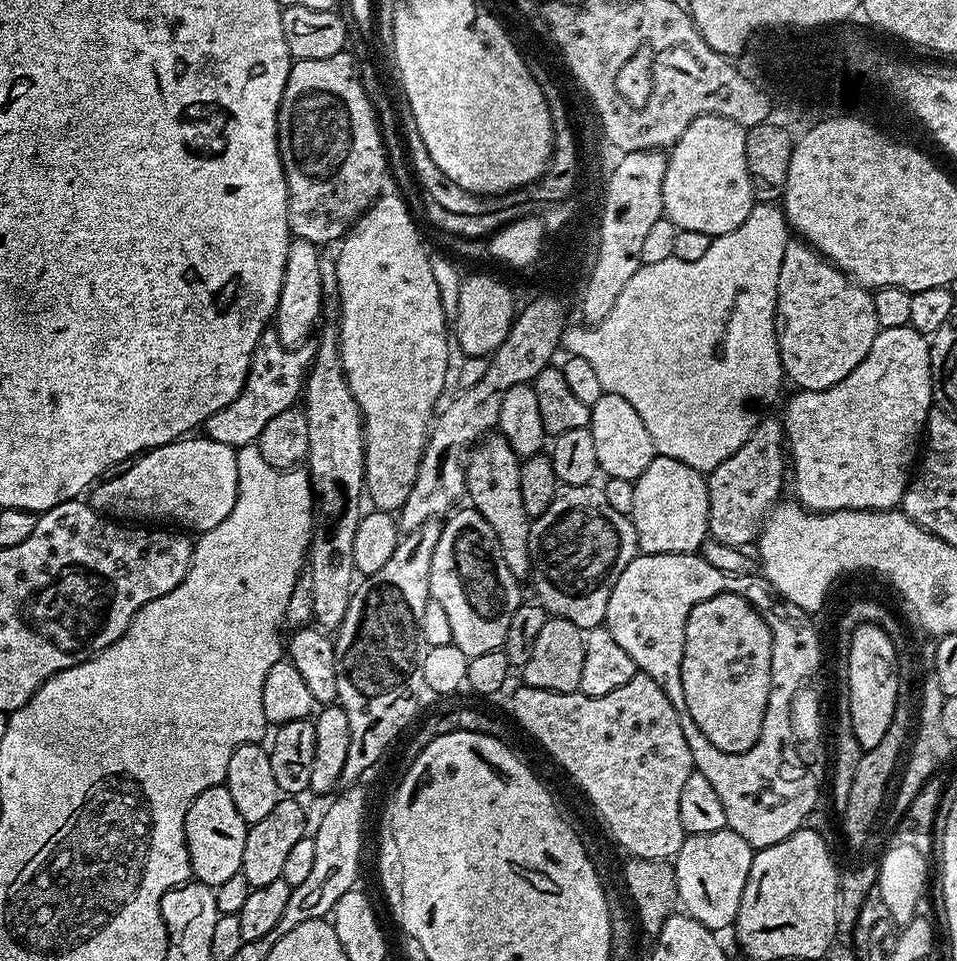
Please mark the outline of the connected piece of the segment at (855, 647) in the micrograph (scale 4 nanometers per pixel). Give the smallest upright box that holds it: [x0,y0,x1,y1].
[846,624,902,749]

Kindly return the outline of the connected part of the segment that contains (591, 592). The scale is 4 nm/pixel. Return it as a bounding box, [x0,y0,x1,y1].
[528,483,638,630]

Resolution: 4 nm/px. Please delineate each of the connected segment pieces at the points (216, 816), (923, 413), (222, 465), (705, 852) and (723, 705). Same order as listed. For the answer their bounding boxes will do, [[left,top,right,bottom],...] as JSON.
[[184,784,249,889],[782,327,934,512],[90,438,238,534],[674,827,753,929],[682,592,770,753]]

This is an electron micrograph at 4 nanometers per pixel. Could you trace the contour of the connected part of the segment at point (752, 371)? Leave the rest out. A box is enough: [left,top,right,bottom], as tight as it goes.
[561,202,790,473]

